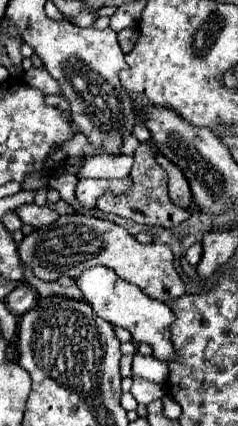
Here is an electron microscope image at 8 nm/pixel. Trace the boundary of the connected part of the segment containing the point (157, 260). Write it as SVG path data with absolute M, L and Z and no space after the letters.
M80 213L60 215L52 225L34 229L18 245L18 255L20 261L28 265L34 271L34 275L44 281L54 281L62 277L76 279L84 269L106 263L106 267L114 269L120 279L138 285L148 297L156 301L170 303L186 293L184 281L174 269L172 251L168 245L164 243L142 245L124 227L112 221L84 217Z

